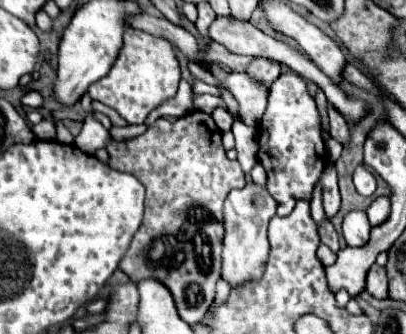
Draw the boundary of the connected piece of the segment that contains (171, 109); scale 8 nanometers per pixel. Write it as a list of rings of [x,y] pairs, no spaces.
[[[181,79],[181,83],[179,83],[179,93],[177,93],[173,99],[165,101],[161,107],[157,107],[157,109],[145,119],[145,125],[149,127],[149,125],[153,125],[153,121],[157,120],[157,117],[165,117],[165,115],[181,117],[181,115],[189,113],[191,109],[193,109],[193,101],[191,101],[191,85],[189,85],[185,79]]]

